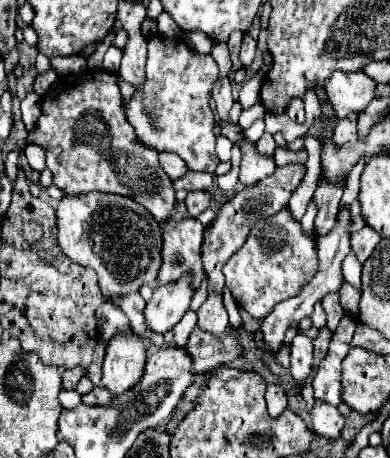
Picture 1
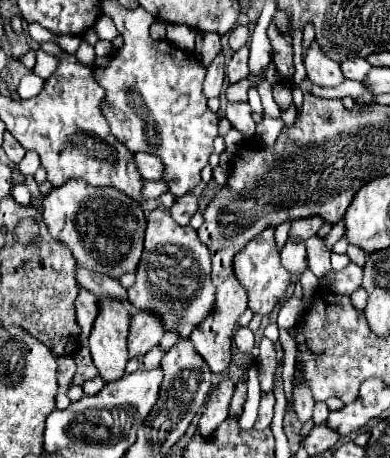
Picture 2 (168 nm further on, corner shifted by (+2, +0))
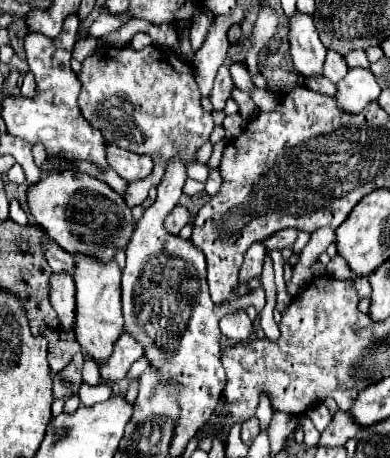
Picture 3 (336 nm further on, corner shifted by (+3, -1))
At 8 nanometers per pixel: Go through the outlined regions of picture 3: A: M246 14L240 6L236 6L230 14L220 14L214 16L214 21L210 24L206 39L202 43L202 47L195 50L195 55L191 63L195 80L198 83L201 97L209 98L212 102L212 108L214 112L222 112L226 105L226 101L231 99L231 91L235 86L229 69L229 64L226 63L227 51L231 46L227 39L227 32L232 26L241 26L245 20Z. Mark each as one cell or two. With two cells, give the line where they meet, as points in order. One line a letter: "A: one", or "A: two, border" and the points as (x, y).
A: two, border (226, 63), (215, 73), (212, 87), (208, 94), (209, 97)

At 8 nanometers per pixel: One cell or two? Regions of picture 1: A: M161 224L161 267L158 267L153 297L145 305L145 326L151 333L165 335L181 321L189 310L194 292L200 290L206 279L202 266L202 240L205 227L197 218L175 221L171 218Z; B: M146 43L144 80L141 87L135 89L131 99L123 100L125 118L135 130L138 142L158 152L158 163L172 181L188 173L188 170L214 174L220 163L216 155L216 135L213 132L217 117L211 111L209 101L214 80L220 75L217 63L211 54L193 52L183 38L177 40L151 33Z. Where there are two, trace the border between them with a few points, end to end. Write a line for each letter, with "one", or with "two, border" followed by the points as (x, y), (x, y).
A: two, border (155, 285), (178, 281), (187, 274), (188, 284), (194, 291)
B: two, border (158, 152), (172, 151), (188, 169)

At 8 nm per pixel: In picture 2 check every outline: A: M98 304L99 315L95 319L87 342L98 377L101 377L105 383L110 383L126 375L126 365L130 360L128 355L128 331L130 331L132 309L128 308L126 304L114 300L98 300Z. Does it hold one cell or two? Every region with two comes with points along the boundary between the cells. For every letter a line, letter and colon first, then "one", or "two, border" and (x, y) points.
A: one

